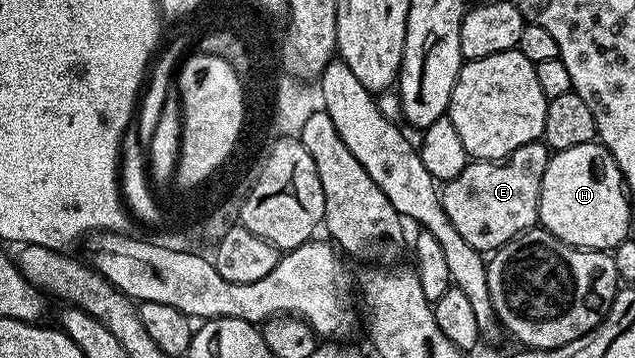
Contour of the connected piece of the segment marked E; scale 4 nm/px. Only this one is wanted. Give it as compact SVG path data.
M540 140L517 148L507 158L468 161L461 176L442 183L445 216L473 248L480 252L500 250L506 242L538 223L541 180L551 155L547 143Z

